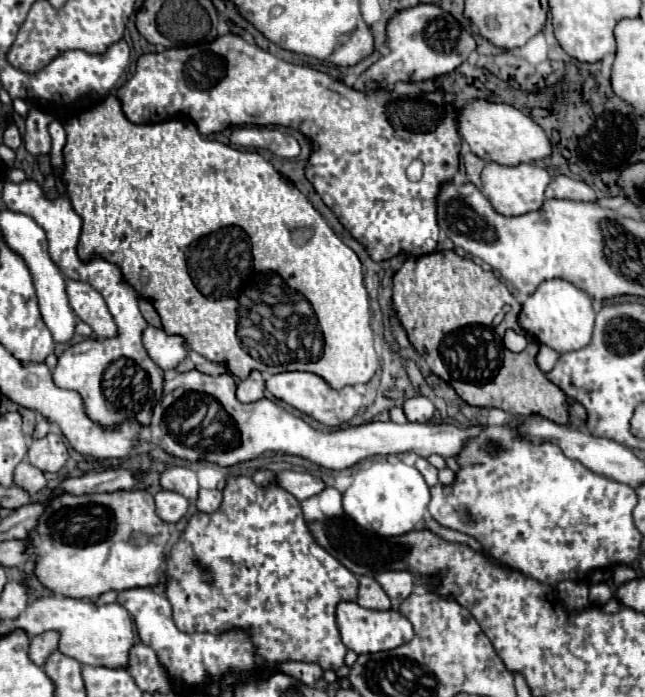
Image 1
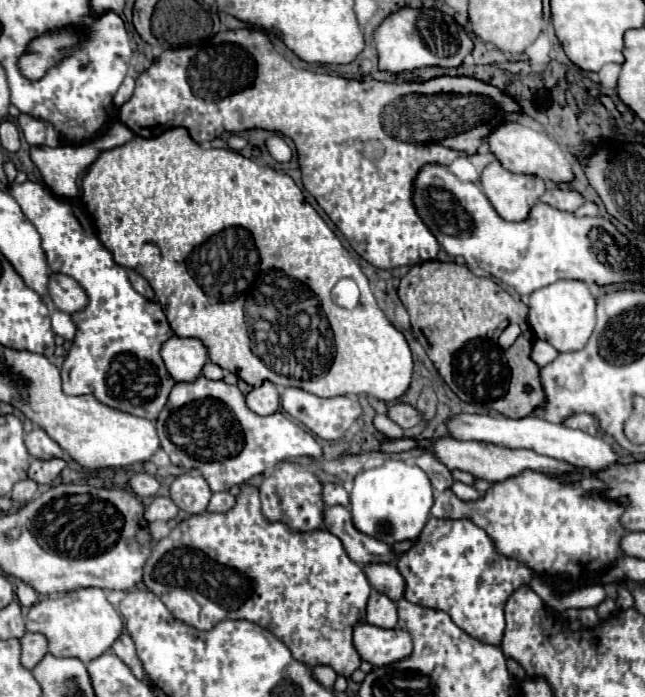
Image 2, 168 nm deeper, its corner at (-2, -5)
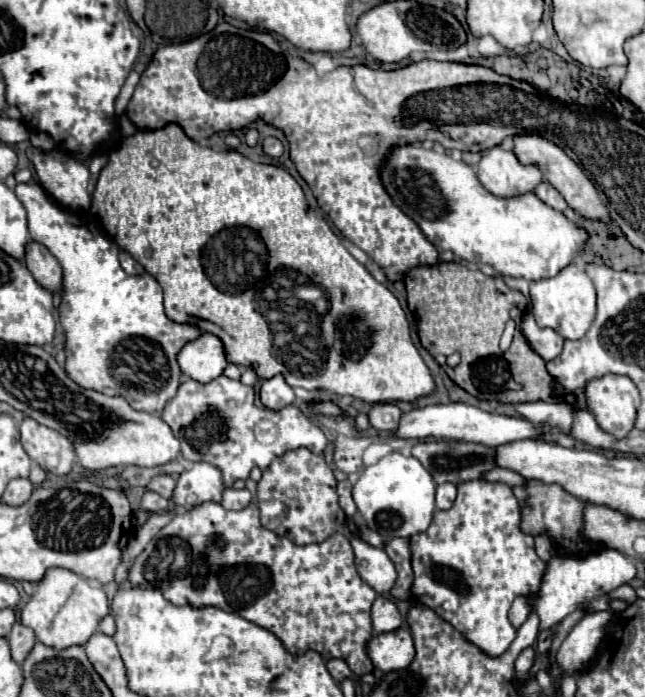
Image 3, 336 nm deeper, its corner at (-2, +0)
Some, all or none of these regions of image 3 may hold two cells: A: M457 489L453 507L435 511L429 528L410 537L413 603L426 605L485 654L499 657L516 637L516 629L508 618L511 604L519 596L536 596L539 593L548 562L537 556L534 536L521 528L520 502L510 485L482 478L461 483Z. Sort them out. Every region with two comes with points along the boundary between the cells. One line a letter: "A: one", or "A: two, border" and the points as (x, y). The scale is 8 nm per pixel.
A: one

